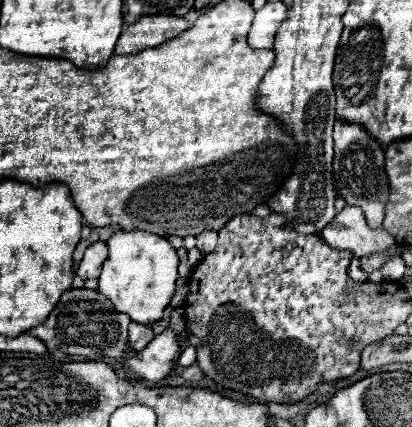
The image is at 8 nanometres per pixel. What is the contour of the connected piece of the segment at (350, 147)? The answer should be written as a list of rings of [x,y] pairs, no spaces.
[[[334,125],[334,183],[348,205],[358,205],[370,227],[384,221],[384,205],[388,201],[388,177],[384,173],[384,149],[364,133],[358,125]]]

